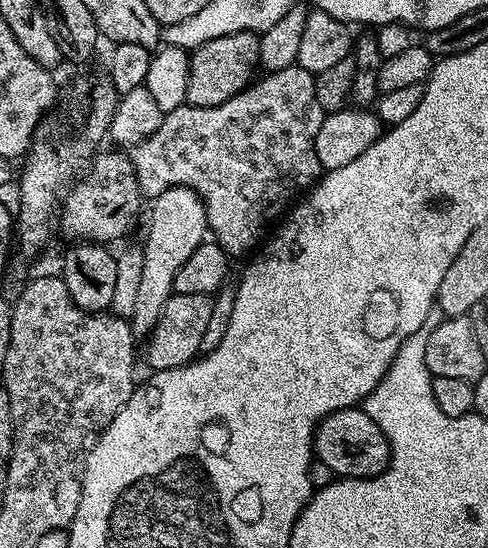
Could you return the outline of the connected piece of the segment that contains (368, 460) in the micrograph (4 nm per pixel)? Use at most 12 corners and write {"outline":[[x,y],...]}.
{"outline":[[361,407],[315,430],[316,460],[338,478],[378,477],[389,441]]}

